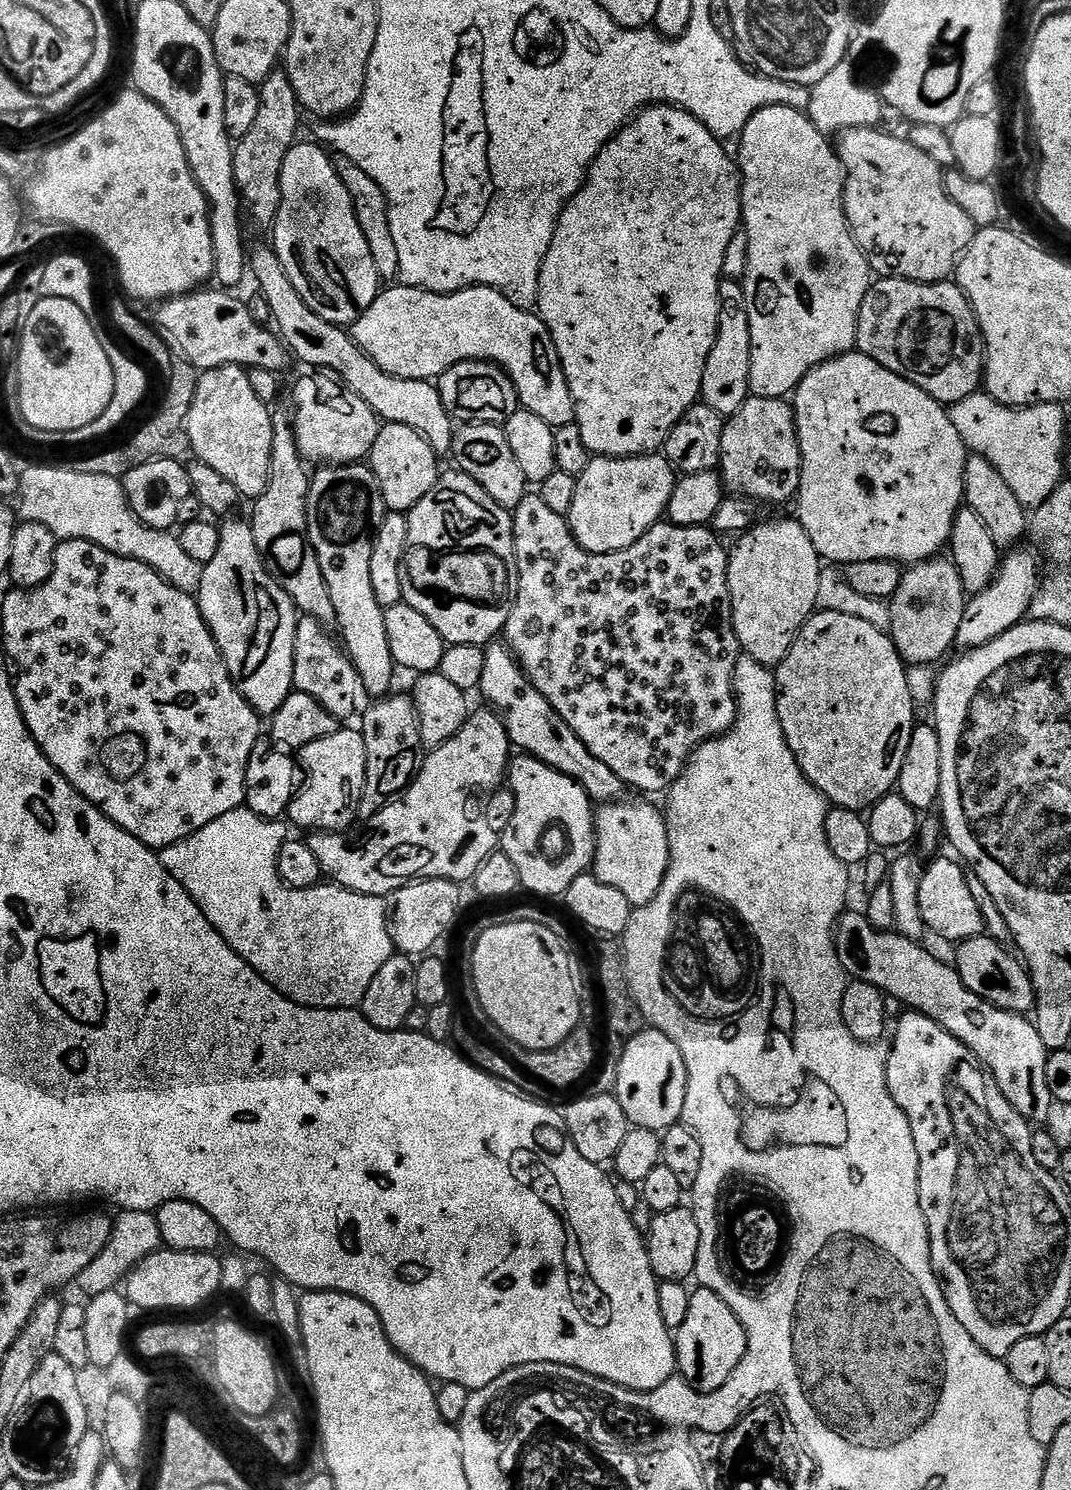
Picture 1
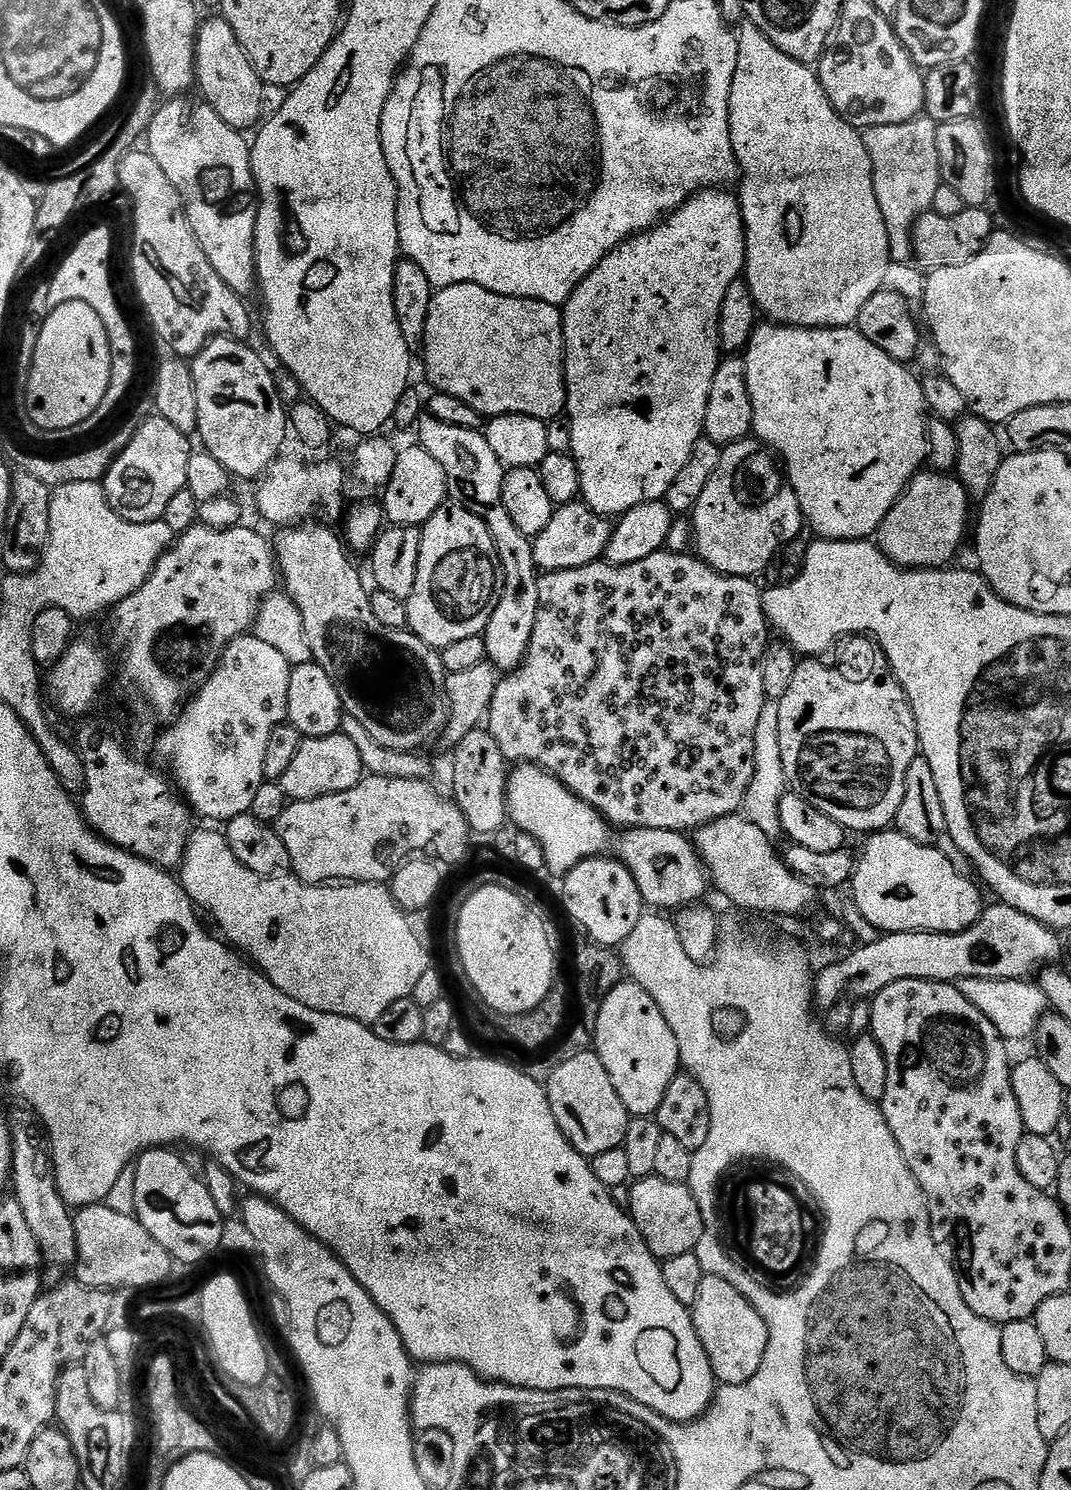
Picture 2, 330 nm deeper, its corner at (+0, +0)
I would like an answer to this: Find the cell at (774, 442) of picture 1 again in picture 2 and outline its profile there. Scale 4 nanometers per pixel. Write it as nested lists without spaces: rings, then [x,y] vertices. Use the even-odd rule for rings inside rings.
[[[755,438],[727,445],[721,451],[718,470],[714,470],[710,482],[706,482],[706,490],[702,490],[702,498],[698,498],[692,507],[690,519],[695,555],[723,576],[759,577],[759,572],[775,558],[776,551],[783,544],[790,543],[799,534],[800,527],[805,527],[806,521],[796,491],[786,482],[781,465],[774,456],[772,461],[771,455],[773,453]]]

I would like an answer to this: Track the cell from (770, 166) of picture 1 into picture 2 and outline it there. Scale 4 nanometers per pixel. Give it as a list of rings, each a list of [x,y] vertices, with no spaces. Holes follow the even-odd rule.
[[[747,22],[739,25],[736,32],[736,41],[738,42],[738,66],[734,70],[734,82],[730,86],[730,106],[728,107],[728,117],[730,118],[730,142],[734,146],[734,154],[736,155],[736,163],[738,172],[742,179],[739,181],[740,192],[738,191],[738,199],[740,209],[742,210],[742,218],[744,219],[744,233],[746,234],[746,262],[744,270],[750,290],[754,294],[754,302],[757,309],[761,313],[764,312],[769,321],[786,324],[789,328],[850,328],[855,325],[856,319],[862,314],[862,306],[866,306],[866,302],[870,302],[870,298],[874,298],[874,294],[884,288],[883,279],[885,271],[892,263],[890,258],[890,234],[886,234],[886,221],[882,218],[882,210],[878,207],[878,194],[874,194],[874,178],[872,177],[872,163],[870,162],[870,154],[864,145],[864,137],[855,128],[851,128],[844,119],[841,118],[834,110],[834,106],[826,98],[826,94],[820,85],[820,77],[809,65],[803,64],[800,60],[790,58],[790,54],[782,54],[782,50],[778,50],[778,46],[774,46],[774,42],[770,42],[770,38],[766,38],[766,34],[762,34],[762,30],[758,30],[758,26]]]

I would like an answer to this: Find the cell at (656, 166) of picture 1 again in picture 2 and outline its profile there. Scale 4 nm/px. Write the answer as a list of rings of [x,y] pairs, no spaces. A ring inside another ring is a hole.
[[[711,188],[705,192],[691,196],[679,210],[664,217],[660,223],[646,232],[640,232],[630,240],[606,254],[590,274],[570,294],[570,298],[562,306],[564,318],[564,387],[566,389],[566,415],[572,427],[571,455],[576,459],[580,475],[580,496],[583,503],[599,516],[619,518],[634,506],[642,506],[642,502],[663,500],[678,478],[682,466],[690,459],[694,450],[694,442],[704,435],[706,422],[706,402],[710,402],[710,386],[714,382],[714,374],[722,359],[720,335],[718,334],[718,318],[722,310],[722,298],[726,298],[726,290],[730,282],[741,279],[745,275],[746,234],[744,219],[739,199],[728,190]]]

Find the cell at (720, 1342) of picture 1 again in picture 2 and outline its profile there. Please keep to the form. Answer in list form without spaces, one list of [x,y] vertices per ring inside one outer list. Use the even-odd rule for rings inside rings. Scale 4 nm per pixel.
[[[717,1276],[702,1278],[698,1302],[690,1311],[717,1381],[721,1385],[750,1382],[750,1378],[758,1374],[758,1366],[762,1366],[768,1345],[768,1327],[762,1314],[758,1314],[748,1299],[730,1286],[730,1282],[722,1282]]]

